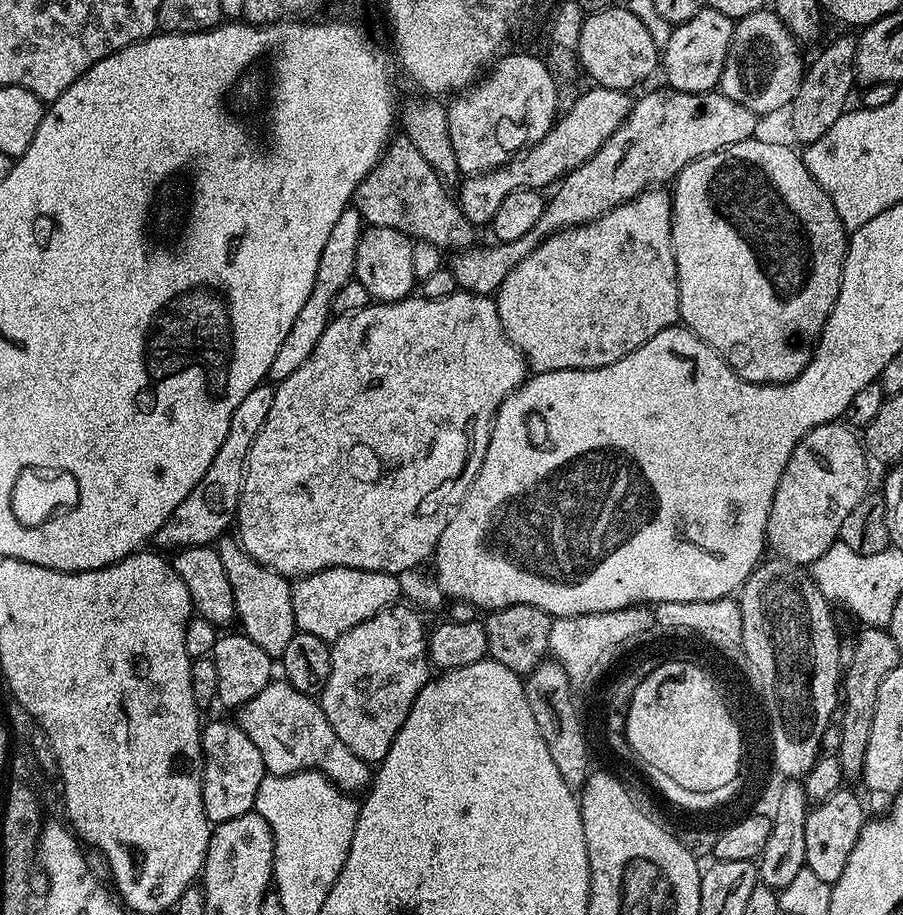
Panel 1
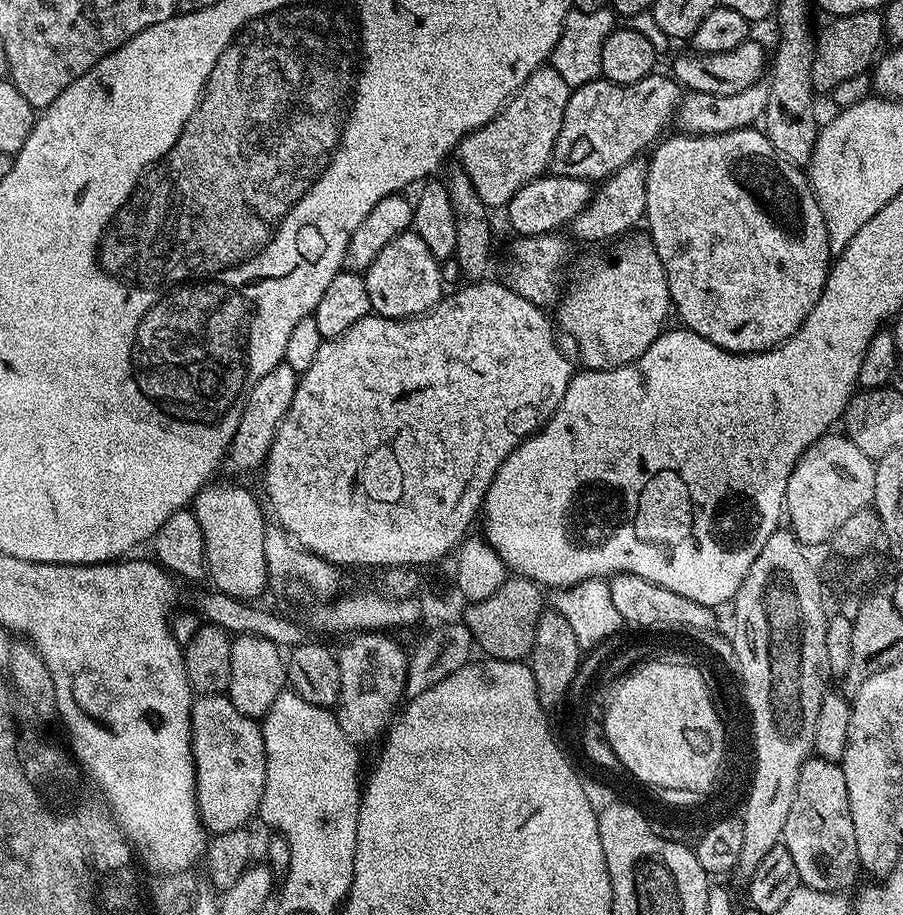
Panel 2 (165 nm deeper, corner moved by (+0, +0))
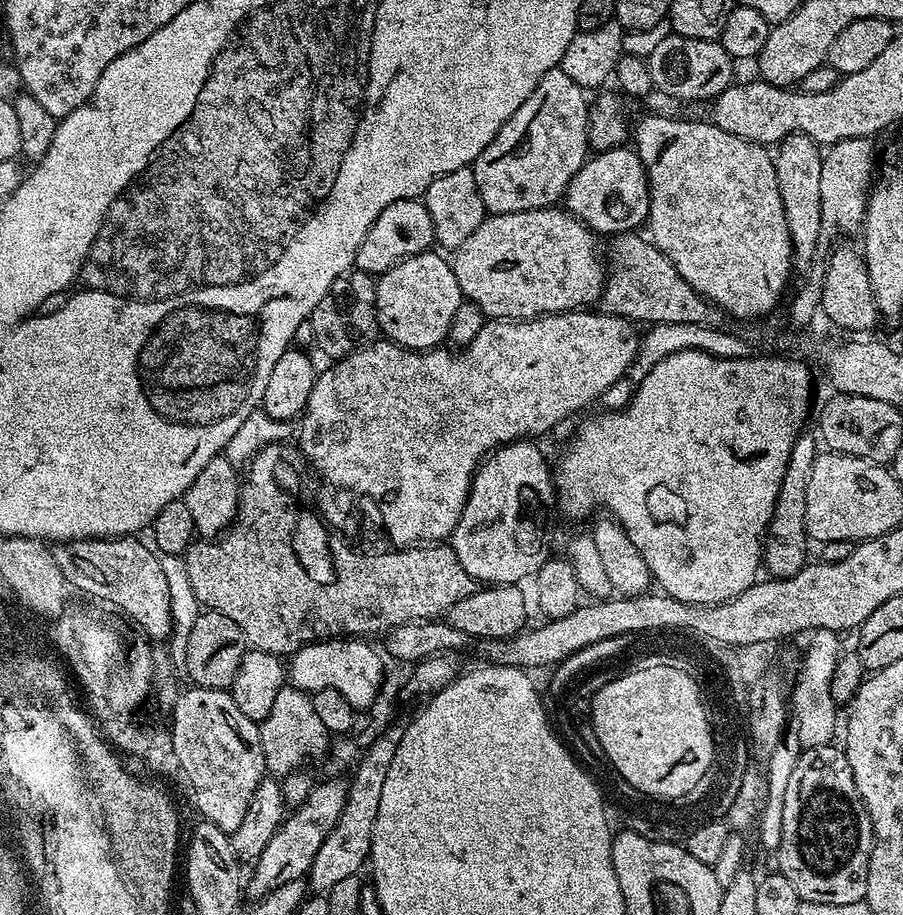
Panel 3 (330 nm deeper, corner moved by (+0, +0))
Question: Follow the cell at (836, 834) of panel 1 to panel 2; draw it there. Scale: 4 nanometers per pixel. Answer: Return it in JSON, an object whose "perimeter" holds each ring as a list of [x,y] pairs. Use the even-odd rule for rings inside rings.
{"perimeter":[[[813,754],[802,766],[782,845],[790,850],[790,858],[798,866],[801,885],[810,890],[844,894],[855,882],[856,875],[861,875],[858,842],[854,842],[854,822],[846,798],[846,774],[837,761]]]}

